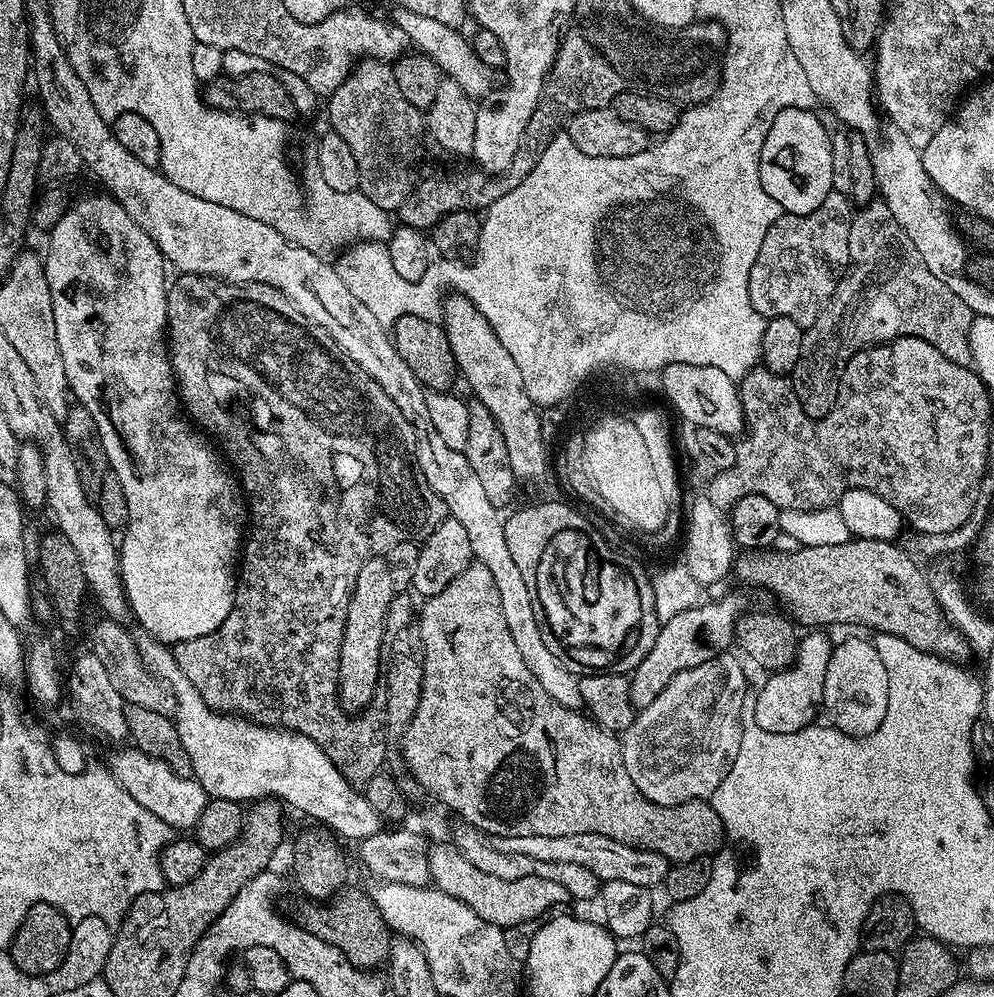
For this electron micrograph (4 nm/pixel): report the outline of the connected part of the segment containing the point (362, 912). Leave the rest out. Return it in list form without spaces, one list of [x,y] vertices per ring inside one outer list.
[[[345,889],[334,896],[330,905],[309,905],[308,912],[303,914],[300,922],[308,933],[339,949],[356,968],[371,971],[387,961],[393,942],[392,931],[370,894],[367,891],[364,893],[350,889]]]

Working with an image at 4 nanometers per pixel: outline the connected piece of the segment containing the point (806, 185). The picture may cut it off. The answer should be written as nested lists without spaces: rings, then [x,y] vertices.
[[[808,106],[782,109],[766,134],[766,142],[762,142],[762,187],[784,212],[790,214],[810,214],[810,210],[818,210],[833,191],[832,137],[812,111]]]

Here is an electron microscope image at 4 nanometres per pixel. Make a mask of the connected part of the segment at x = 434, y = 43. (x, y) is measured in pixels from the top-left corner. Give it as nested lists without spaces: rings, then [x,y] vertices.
[[[396,8],[393,11],[393,16],[390,16],[391,23],[396,24],[402,30],[406,30],[406,38],[410,38],[412,48],[415,51],[422,53],[426,58],[430,58],[434,62],[438,62],[441,72],[444,73],[447,79],[458,82],[458,86],[462,86],[462,90],[466,90],[466,94],[474,102],[484,102],[488,95],[492,92],[492,76],[494,70],[486,62],[482,62],[478,58],[478,54],[472,48],[471,39],[466,35],[463,36],[463,31],[454,26],[445,26],[443,22],[438,22],[435,18],[425,18],[423,14],[414,14],[414,10],[406,10],[405,8]]]

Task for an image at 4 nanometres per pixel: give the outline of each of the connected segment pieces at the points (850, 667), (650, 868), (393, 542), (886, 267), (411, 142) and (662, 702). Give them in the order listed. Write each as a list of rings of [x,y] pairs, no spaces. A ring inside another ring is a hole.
[[[852,636],[833,647],[832,657],[826,666],[822,705],[826,716],[828,712],[827,719],[831,727],[851,736],[865,736],[878,730],[878,726],[886,718],[888,694],[886,666],[882,658],[878,658],[878,650],[871,639],[863,640],[860,636]]]
[[[597,832],[590,834],[561,834],[558,838],[546,838],[542,834],[534,834],[526,838],[517,836],[491,837],[492,848],[502,850],[502,854],[526,854],[526,858],[538,858],[538,862],[574,862],[578,866],[586,866],[599,880],[621,880],[635,882],[649,890],[663,885],[670,862],[657,852],[642,850],[634,846],[626,846],[622,842],[614,842],[614,838],[606,838]]]
[[[180,274],[171,281],[168,289],[168,355],[172,358],[172,373],[176,376],[176,386],[183,411],[213,441],[219,451],[224,452],[227,463],[234,469],[246,497],[246,512],[250,517],[250,527],[242,544],[242,559],[238,564],[236,594],[232,598],[230,614],[210,634],[202,634],[202,638],[190,638],[186,642],[171,645],[170,651],[180,673],[198,690],[198,694],[215,712],[239,714],[245,720],[253,720],[256,724],[265,724],[268,728],[283,728],[290,732],[300,732],[312,739],[324,730],[334,730],[340,726],[338,720],[322,720],[334,718],[336,710],[332,697],[333,684],[340,678],[340,647],[344,637],[344,627],[348,617],[348,603],[354,590],[354,582],[358,578],[358,570],[370,562],[378,554],[390,550],[390,546],[398,546],[398,542],[415,540],[423,542],[436,527],[448,516],[448,508],[434,494],[434,490],[414,469],[408,457],[408,448],[404,445],[404,436],[400,433],[402,421],[398,406],[347,356],[314,322],[310,322],[301,312],[292,310],[284,295],[265,284],[231,284],[229,280],[220,280],[216,276],[189,276]]]
[[[875,199],[868,204],[863,205],[853,215],[852,225],[850,226],[850,264],[848,271],[845,272],[843,278],[838,282],[836,293],[830,298],[830,302],[822,310],[822,314],[818,314],[818,318],[808,329],[806,329],[802,338],[802,354],[798,358],[795,368],[790,373],[790,381],[792,388],[795,391],[796,398],[799,400],[812,419],[826,418],[832,412],[840,392],[842,383],[842,375],[849,367],[852,357],[859,355],[864,348],[869,348],[873,344],[882,344],[885,340],[894,340],[897,336],[917,336],[926,342],[930,342],[930,346],[934,346],[934,350],[942,350],[942,354],[946,354],[946,358],[950,358],[950,362],[958,362],[959,364],[971,365],[972,355],[970,354],[970,342],[968,335],[970,334],[970,326],[974,319],[974,313],[966,306],[966,302],[962,302],[962,298],[958,298],[958,294],[954,294],[954,290],[950,290],[950,286],[946,286],[934,274],[930,274],[930,270],[926,267],[926,262],[922,262],[922,254],[918,254],[918,249],[915,248],[914,242],[910,242],[910,238],[906,238],[906,230],[902,230],[902,226],[898,226],[898,222],[894,222],[894,214],[890,214],[890,206],[886,206],[886,202],[882,199]]]
[[[367,58],[357,63],[326,104],[331,129],[346,142],[358,165],[358,190],[389,214],[399,211],[420,176],[418,162],[426,132],[423,111],[403,97],[389,63]]]
[[[732,654],[682,670],[650,706],[637,711],[636,720],[623,733],[624,761],[634,786],[650,802],[667,808],[711,798],[738,758],[747,696],[744,668]]]

